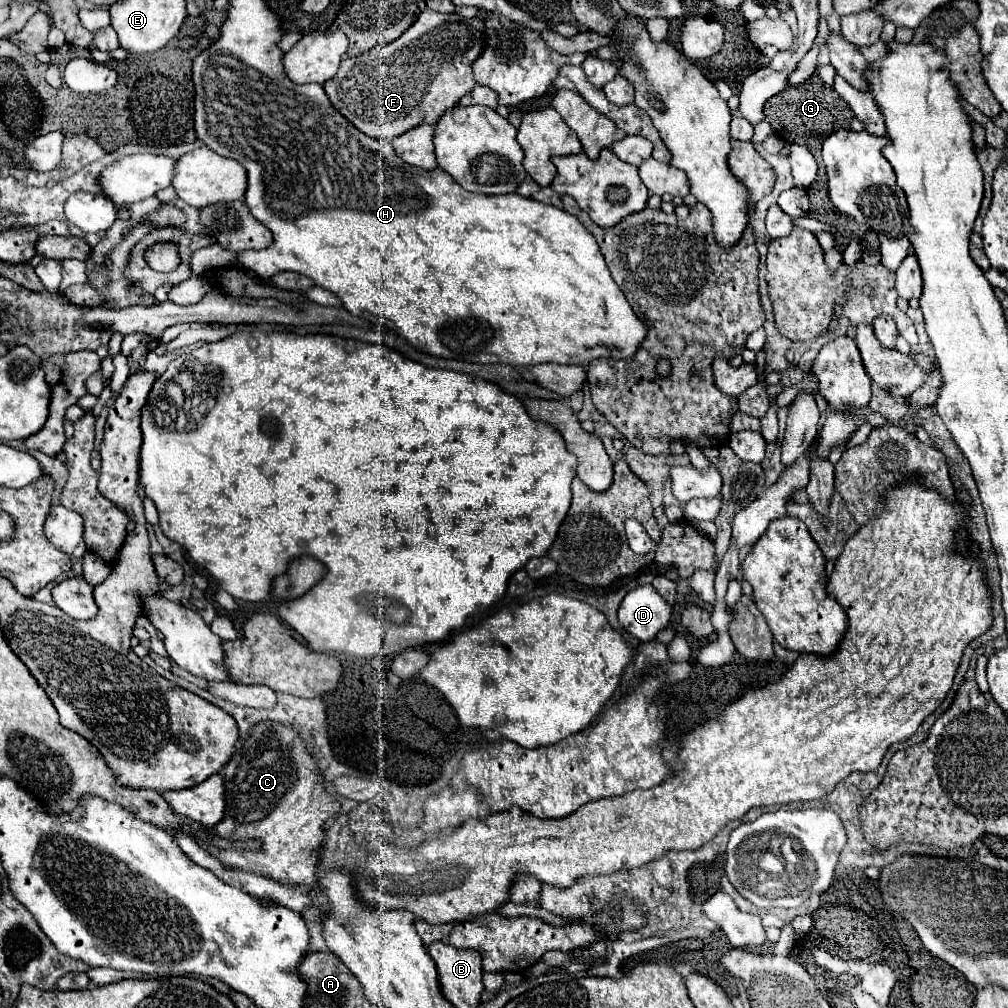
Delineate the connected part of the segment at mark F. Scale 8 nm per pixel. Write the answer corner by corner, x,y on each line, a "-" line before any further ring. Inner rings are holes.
422,11
414,25
396,41
388,45
378,45
372,51
346,57
340,63
336,77
328,79
324,91
332,105
362,133
378,139
392,141
394,137
410,131
418,125
436,125
436,121
476,85
472,75
472,63
484,51
486,41
486,25
480,17
460,17
458,13
436,13
436,11

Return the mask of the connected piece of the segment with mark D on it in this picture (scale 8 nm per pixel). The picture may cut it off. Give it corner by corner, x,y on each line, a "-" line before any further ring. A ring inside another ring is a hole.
640,585
630,591
618,609
620,625
640,643
652,641
662,629
666,629
670,617
672,605
666,603
652,585

